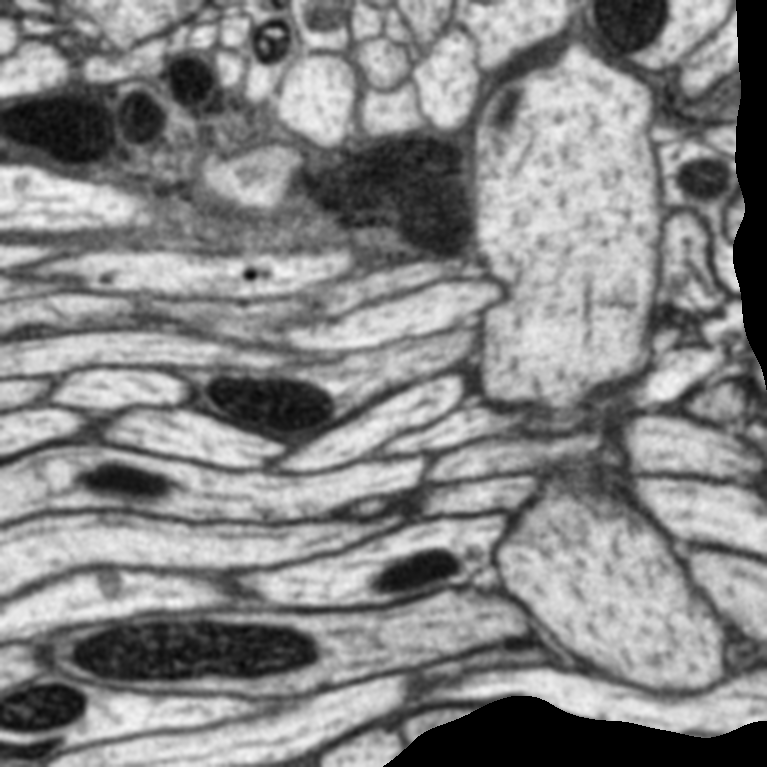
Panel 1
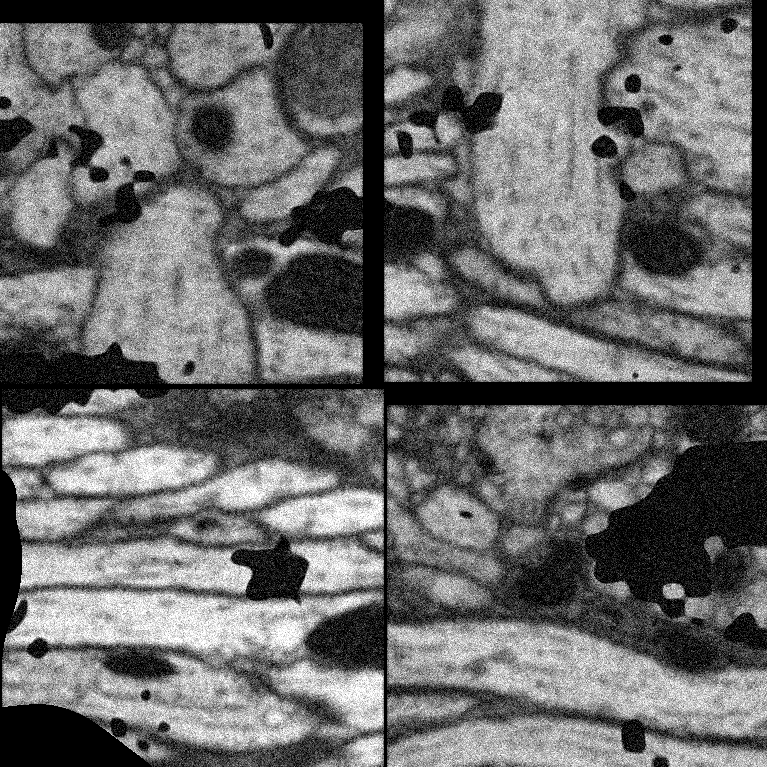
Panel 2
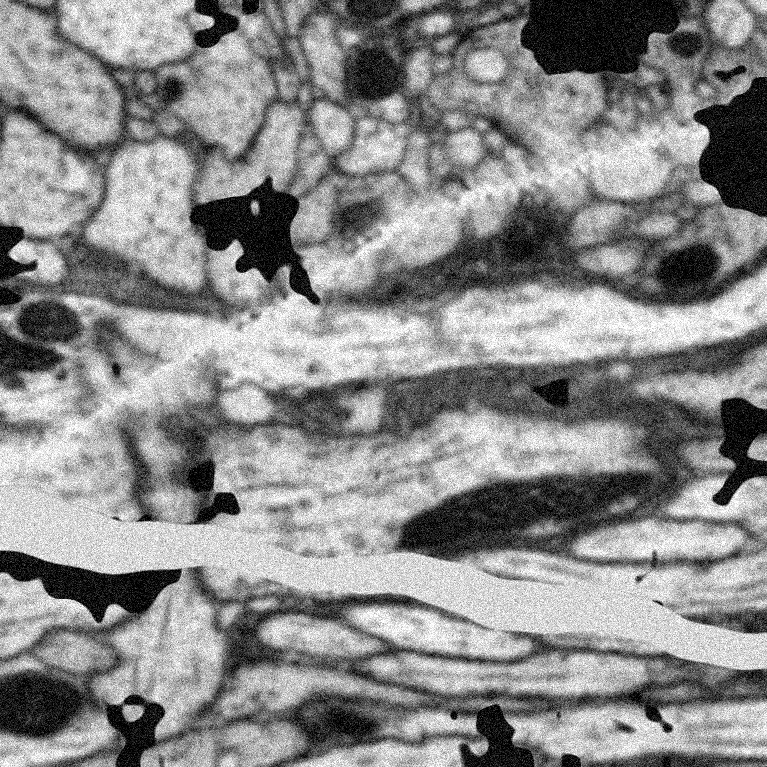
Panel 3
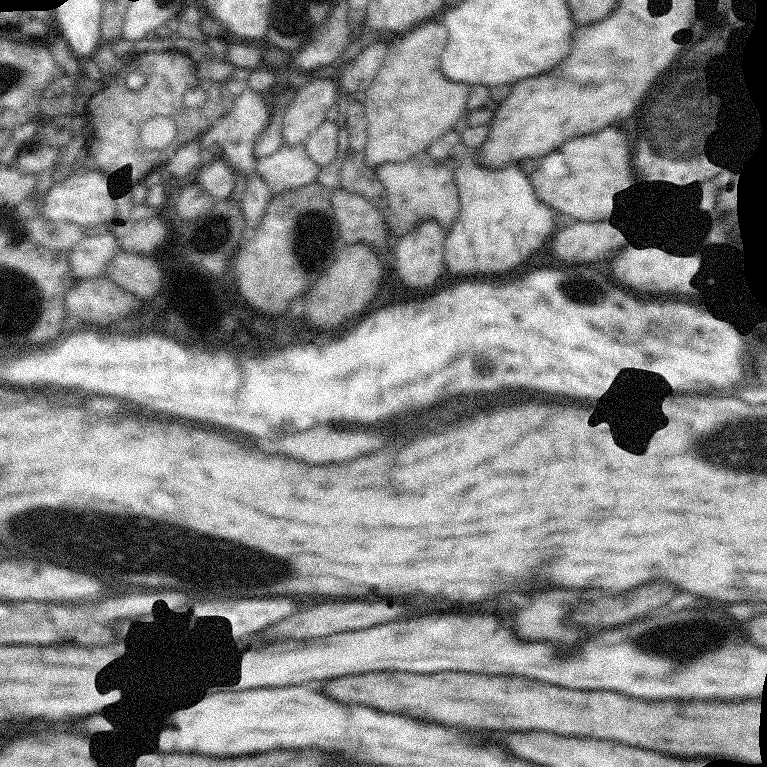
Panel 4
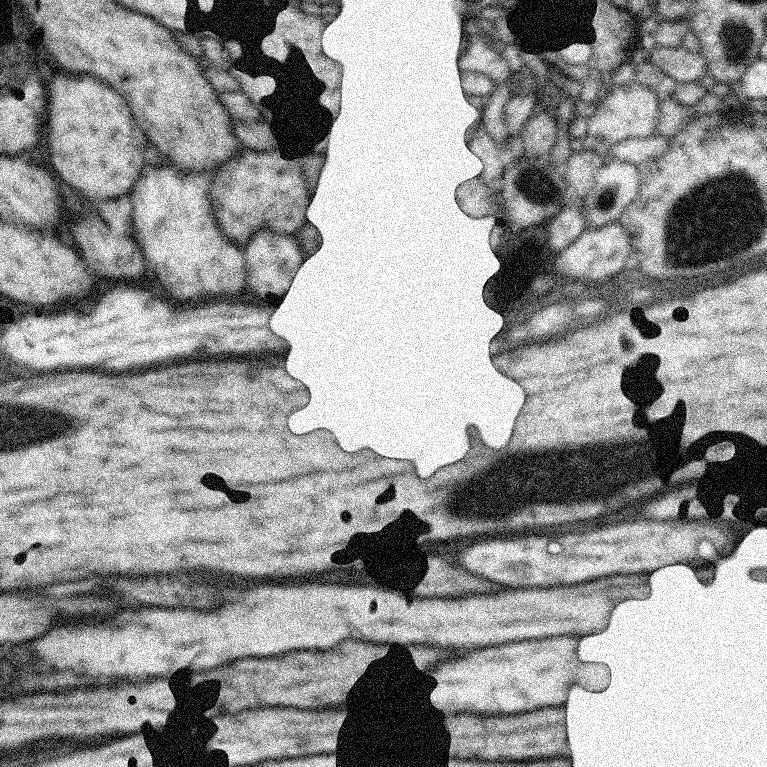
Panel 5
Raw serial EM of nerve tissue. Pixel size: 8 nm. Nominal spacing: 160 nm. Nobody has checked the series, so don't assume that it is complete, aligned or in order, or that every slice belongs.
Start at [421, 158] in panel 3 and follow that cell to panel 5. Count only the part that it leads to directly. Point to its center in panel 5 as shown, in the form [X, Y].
[483, 151]

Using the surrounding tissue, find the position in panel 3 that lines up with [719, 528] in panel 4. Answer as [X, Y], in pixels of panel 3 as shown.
[9, 601]

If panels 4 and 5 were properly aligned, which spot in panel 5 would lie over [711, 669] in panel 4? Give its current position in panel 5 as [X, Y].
[47, 658]

